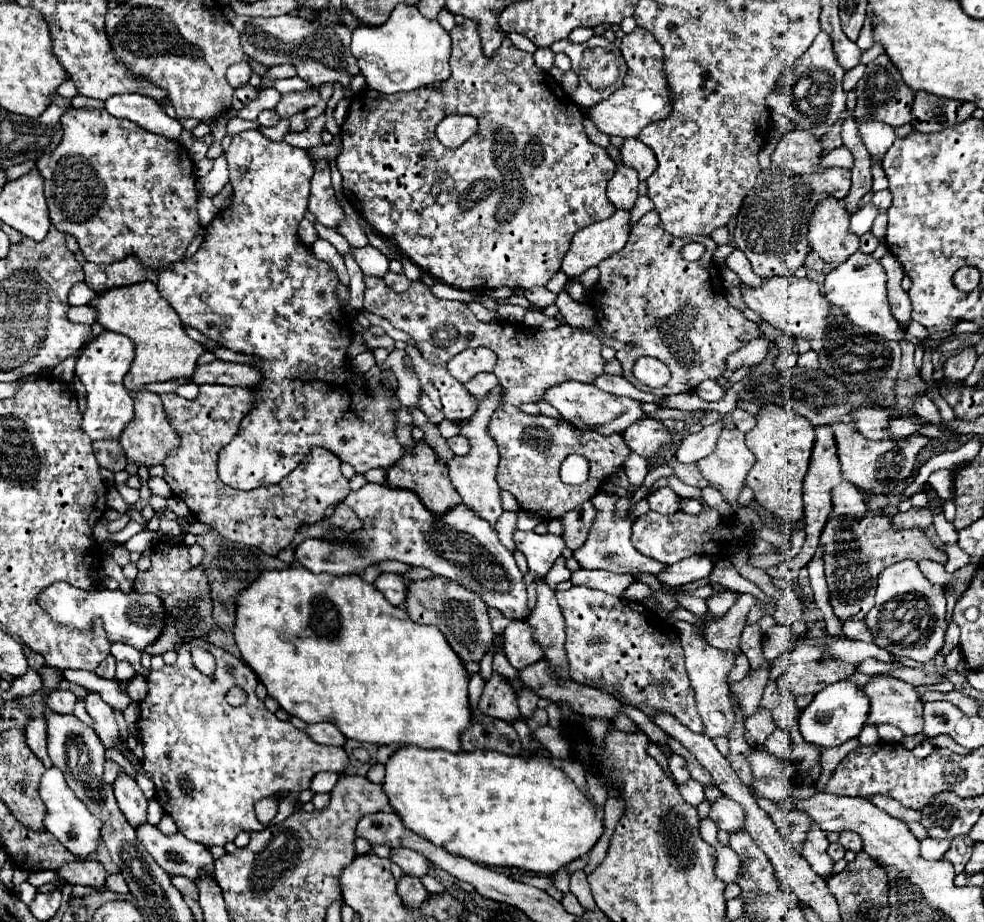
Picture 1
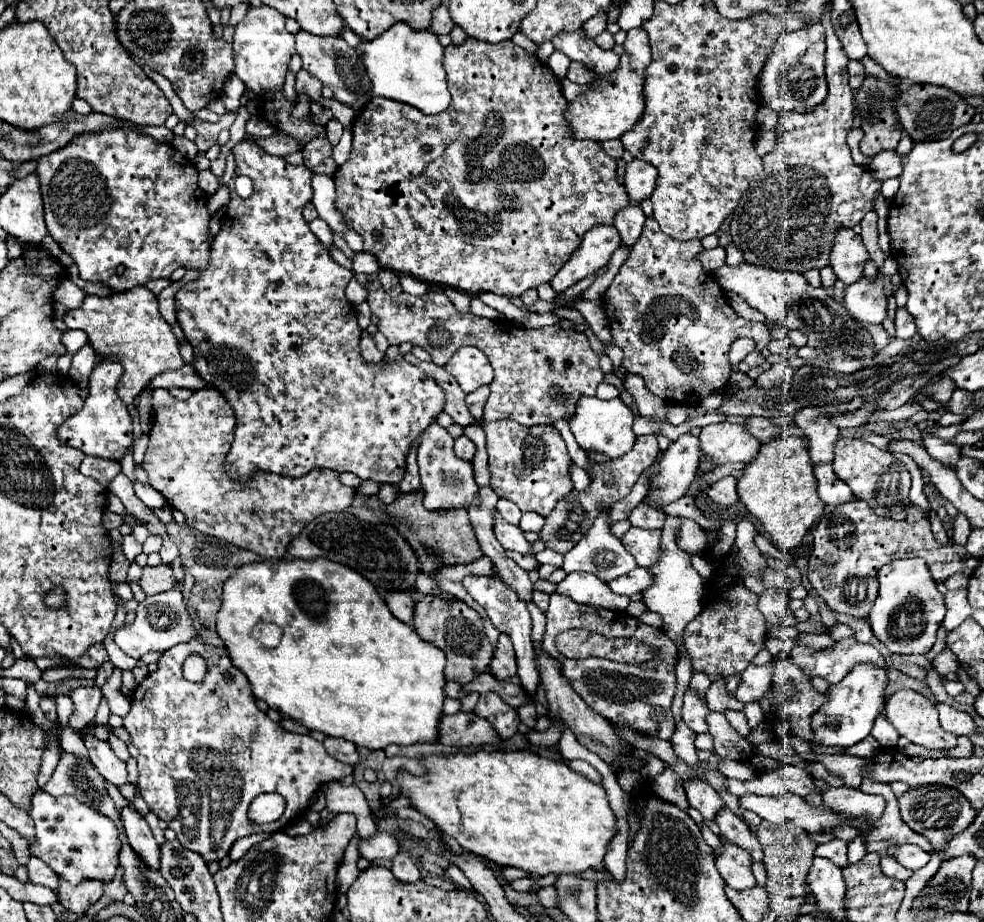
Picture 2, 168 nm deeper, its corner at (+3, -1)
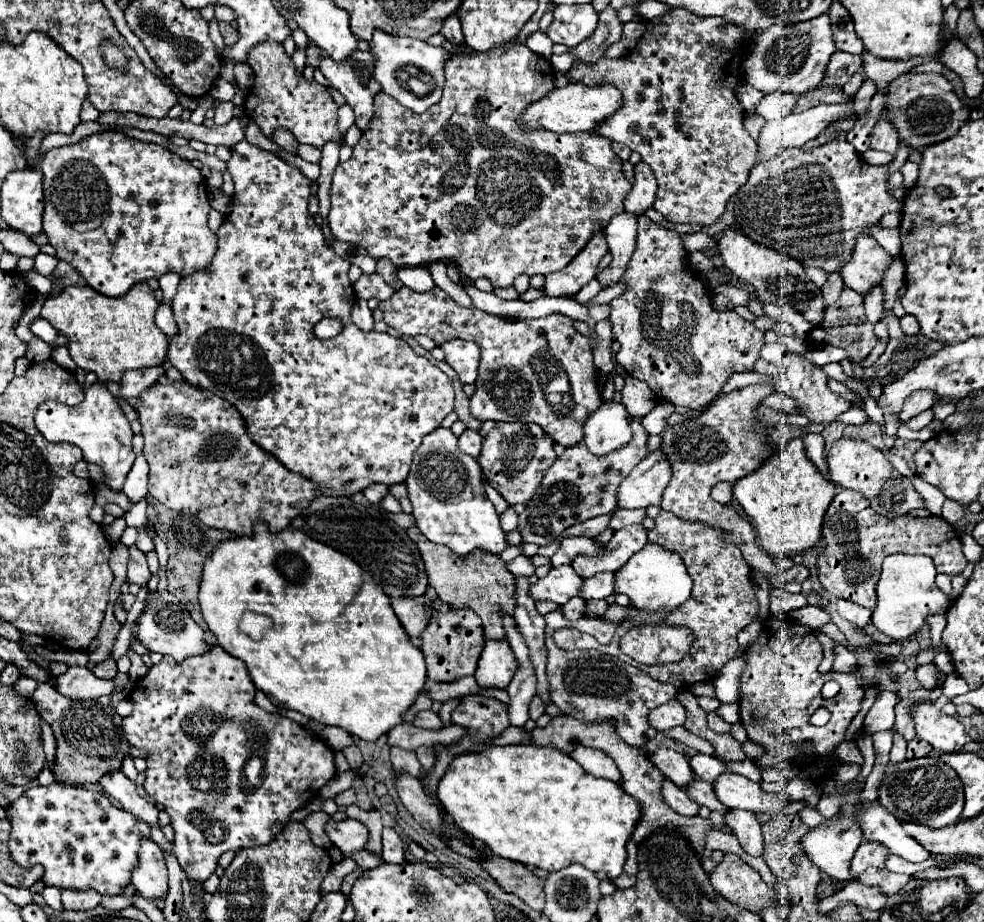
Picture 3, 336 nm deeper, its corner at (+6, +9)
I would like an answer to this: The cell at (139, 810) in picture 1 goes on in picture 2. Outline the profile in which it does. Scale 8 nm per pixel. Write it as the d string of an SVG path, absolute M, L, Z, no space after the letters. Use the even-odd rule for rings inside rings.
M123 809L121 811L123 817L123 827L125 827L125 835L129 839L131 849L139 855L139 859L153 871L159 871L159 845L147 825L147 821L143 819L143 815L139 815L135 809Z

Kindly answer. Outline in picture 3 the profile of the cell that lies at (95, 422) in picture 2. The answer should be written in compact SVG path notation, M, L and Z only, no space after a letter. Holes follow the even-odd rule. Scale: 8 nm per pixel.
M96 381L86 389L84 401L76 407L68 407L58 401L46 401L36 411L36 427L48 441L68 441L82 449L84 459L96 463L106 473L106 485L114 491L122 491L124 479L136 459L132 451L132 427L124 411L118 405L118 399L106 389L104 383Z

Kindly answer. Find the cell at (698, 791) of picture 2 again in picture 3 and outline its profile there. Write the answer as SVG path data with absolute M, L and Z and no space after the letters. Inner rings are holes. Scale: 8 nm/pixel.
M658 749L654 755L650 755L650 761L662 771L664 777L674 781L678 787L688 787L696 779L696 775L692 775L688 757L680 751Z

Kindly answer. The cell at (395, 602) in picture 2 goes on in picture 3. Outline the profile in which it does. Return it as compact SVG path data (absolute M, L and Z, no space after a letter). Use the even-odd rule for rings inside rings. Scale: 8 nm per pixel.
M428 589L426 595L422 597L400 597L400 599L392 599L392 609L396 613L396 617L400 619L400 623L404 625L406 633L410 635L412 641L420 639L422 629L428 623L426 617L426 601L432 599L434 591Z

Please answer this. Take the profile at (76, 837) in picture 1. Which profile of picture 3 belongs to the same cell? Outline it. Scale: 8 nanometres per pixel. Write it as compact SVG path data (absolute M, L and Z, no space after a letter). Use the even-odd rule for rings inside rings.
M52 783L48 787L30 787L24 791L8 809L8 819L12 823L10 833L10 855L12 859L24 867L30 869L34 863L44 865L44 877L42 881L46 885L56 887L70 887L70 889L96 889L102 895L116 895L122 887L130 883L130 869L138 863L138 849L140 849L140 829L136 825L136 819L126 813L124 809L118 809L110 803L110 799L96 791L76 789L62 783Z

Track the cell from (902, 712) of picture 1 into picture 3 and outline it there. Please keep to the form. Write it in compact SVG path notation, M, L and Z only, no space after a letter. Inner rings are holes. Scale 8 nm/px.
M916 701L910 707L910 715L916 725L916 737L930 743L936 751L960 751L966 743L964 725L946 713L942 713L932 701Z

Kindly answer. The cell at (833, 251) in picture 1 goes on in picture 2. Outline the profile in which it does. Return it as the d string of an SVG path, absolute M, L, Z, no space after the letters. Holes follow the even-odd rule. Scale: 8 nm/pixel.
M839 229L831 249L831 267L835 275L845 285L853 285L863 277L865 261L869 261L869 253L861 237L853 233L853 229Z

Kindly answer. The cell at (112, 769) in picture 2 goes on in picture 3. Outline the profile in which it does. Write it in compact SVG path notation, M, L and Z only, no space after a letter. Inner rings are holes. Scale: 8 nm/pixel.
M122 771L104 775L104 779L100 779L100 785L110 797L114 797L122 805L122 809L130 811L148 825L158 825L158 809L136 793L136 785Z

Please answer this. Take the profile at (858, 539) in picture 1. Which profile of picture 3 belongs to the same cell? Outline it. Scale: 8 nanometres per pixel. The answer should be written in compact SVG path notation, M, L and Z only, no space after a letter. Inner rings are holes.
M842 489L832 499L824 523L822 539L826 543L824 553L818 557L818 579L830 597L846 599L862 607L876 607L876 583L880 577L880 567L884 557L892 553L924 553L930 555L936 571L946 575L958 575L966 567L964 553L960 547L960 537L950 523L942 517L912 517L902 515L896 519L886 519L872 511L868 499L856 491ZM848 547L854 547L854 555L848 555Z

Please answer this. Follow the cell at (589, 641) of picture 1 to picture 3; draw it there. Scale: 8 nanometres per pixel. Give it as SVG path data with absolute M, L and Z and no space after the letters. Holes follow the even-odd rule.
M562 607L544 615L544 621L548 649L546 675L550 683L550 699L558 705L558 709L588 723L614 719L618 735L634 747L642 747L646 745L646 741L656 737L658 731L652 731L652 727L648 727L648 715L652 709L668 703L670 699L676 699L676 687L672 687L670 683L656 683L656 679L652 679L642 669L636 669L624 661L616 661L616 657L598 651L564 651L558 649L552 641L552 633L560 627L574 627L594 635L600 641L612 641L614 631L620 627L620 623L608 623L608 619L604 617L580 617L576 621L570 621L564 617Z

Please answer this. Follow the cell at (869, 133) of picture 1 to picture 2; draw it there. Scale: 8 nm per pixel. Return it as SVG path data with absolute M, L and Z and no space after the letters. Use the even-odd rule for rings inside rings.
M879 153L879 155L875 155L869 169L881 181L885 181L889 177L899 177L903 173L903 165L901 165L901 159L899 159L897 153Z

